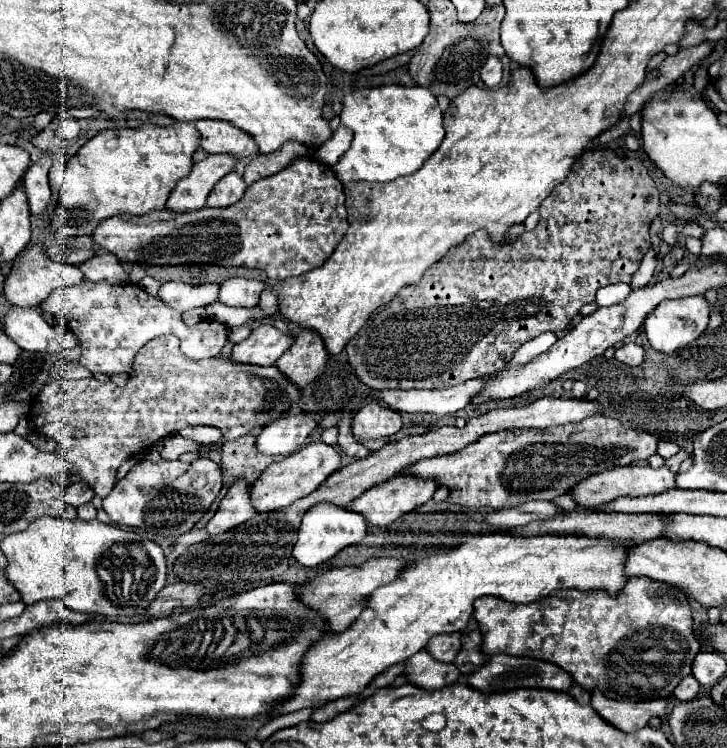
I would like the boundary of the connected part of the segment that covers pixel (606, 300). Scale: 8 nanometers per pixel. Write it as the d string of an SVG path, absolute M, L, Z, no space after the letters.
M615 283L615 285L609 285L609 287L603 287L597 291L597 299L595 303L599 307L609 307L609 305L617 305L621 301L625 301L631 293L631 285L625 285L625 283Z

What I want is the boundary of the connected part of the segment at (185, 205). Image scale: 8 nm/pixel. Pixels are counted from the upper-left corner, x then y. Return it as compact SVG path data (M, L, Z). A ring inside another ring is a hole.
M227 153L209 155L207 159L195 163L191 173L175 185L175 189L167 201L167 209L171 209L171 211L203 209L209 191L215 187L215 183L223 175L235 171L237 163L239 163L239 159L235 155L227 155Z

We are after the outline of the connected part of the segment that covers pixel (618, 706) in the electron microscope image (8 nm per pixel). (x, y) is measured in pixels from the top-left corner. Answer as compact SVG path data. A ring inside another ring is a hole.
M593 691L591 707L609 723L613 723L621 731L637 731L649 725L651 717L663 717L669 707L669 699L653 699L653 701L615 701L605 697L601 691Z

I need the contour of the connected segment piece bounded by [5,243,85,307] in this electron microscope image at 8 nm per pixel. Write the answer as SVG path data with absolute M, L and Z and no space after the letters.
M35 243L29 249L25 249L21 255L17 255L17 259L13 261L13 267L5 279L5 297L11 305L39 307L51 291L63 289L69 285L79 285L83 281L85 281L85 277L77 265L65 265L59 261L51 261L43 243Z

